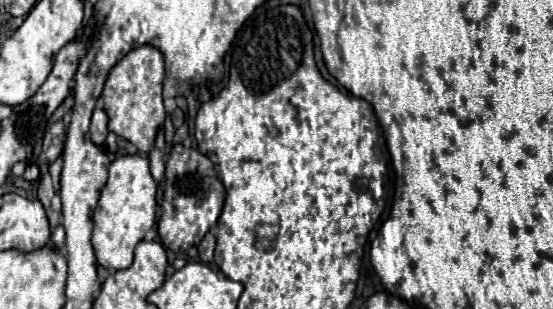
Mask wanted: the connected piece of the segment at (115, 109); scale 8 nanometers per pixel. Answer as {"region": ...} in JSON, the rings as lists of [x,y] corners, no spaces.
{"region":[[[139,46],[131,50],[107,76],[101,102],[103,110],[109,118],[109,130],[117,136],[129,140],[139,148],[139,152],[147,154],[151,150],[153,138],[165,120],[165,108],[161,98],[161,84],[165,78],[163,56],[153,46]]]}

